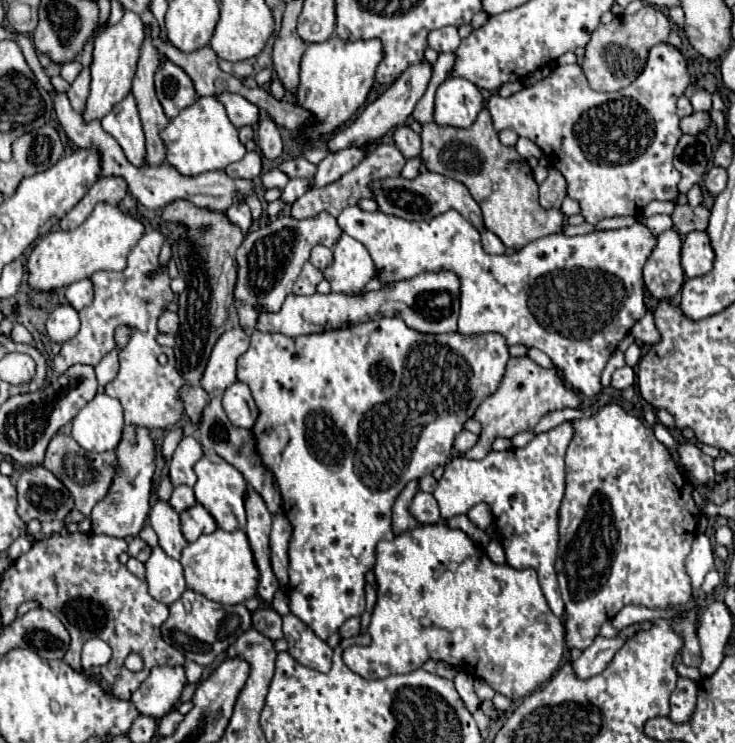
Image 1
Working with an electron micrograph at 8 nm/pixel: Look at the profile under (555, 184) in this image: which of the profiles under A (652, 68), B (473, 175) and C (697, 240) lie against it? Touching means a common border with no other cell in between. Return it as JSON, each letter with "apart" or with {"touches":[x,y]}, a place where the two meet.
{"A":{"touches":[562,177]},"B":{"touches":[541,205]},"C":"apart"}

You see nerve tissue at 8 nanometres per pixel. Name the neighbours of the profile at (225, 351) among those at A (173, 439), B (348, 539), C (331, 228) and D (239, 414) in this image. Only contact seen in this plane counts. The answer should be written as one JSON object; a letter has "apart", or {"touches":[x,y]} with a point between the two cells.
{"A":"apart","B":{"touches":[241,355]},"C":{"touches":[242,327]},"D":{"touches":[228,386]}}

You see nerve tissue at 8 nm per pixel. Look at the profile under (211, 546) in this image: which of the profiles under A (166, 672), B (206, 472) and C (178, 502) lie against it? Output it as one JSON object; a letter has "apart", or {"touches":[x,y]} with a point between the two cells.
{"A":"apart","B":{"touches":[228,530]},"C":"apart"}

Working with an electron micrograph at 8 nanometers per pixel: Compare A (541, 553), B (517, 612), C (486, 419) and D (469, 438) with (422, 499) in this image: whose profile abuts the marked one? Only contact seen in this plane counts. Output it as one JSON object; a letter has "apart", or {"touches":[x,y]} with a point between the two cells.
{"A":{"touches":[436,501]},"B":{"touches":[430,523]},"C":"apart","D":"apart"}

